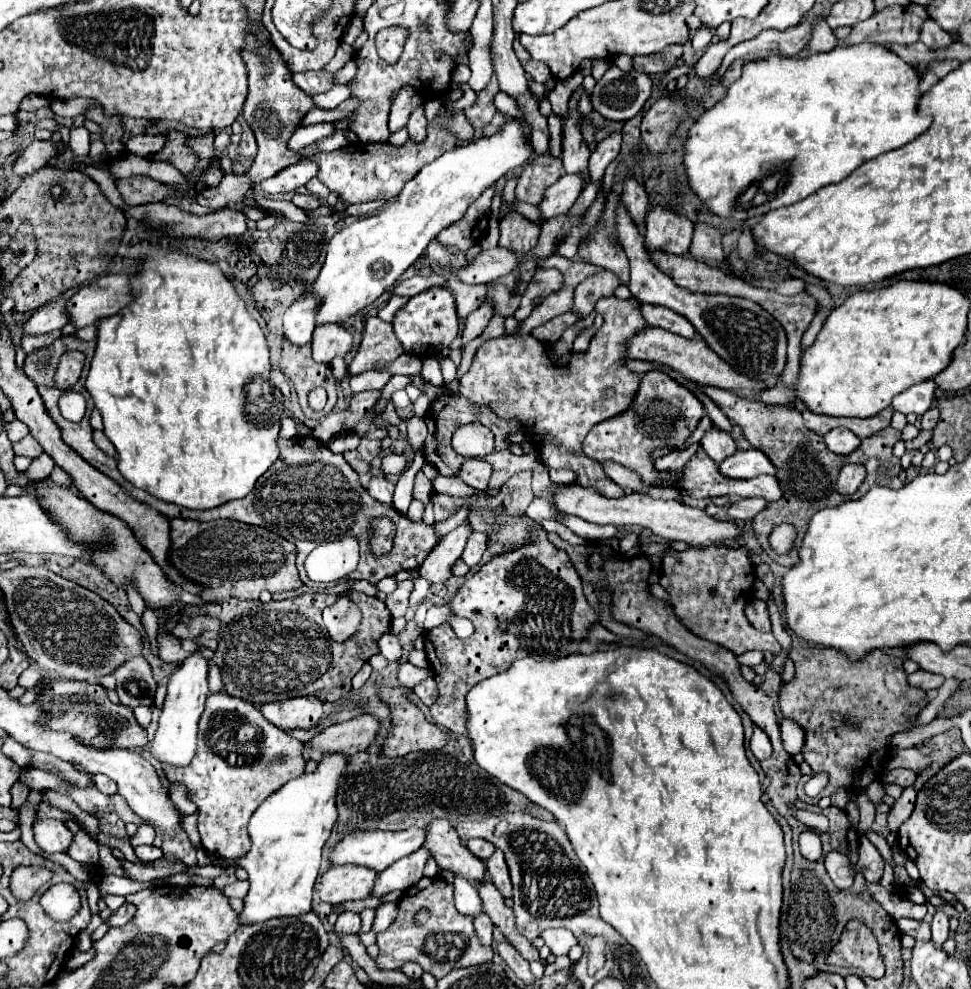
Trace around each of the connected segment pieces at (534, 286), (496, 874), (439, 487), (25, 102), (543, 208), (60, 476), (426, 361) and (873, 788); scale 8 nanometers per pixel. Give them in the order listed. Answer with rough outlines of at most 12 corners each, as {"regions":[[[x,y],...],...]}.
{"regions":[[[537,269],[515,319],[523,321],[543,299],[563,285],[557,269]],[[503,853],[487,861],[489,879],[503,897],[511,897],[511,879]],[[437,475],[431,481],[437,493],[453,497],[483,495],[467,487],[459,477]],[[37,94],[23,98],[19,110],[49,107],[50,100]],[[563,175],[539,205],[543,223],[567,213],[583,191],[583,177]],[[54,466],[49,480],[59,486],[75,487],[69,475]],[[423,359],[421,375],[434,386],[444,386],[439,362]],[[879,781],[867,787],[867,795],[875,807],[883,803],[885,795]]]}

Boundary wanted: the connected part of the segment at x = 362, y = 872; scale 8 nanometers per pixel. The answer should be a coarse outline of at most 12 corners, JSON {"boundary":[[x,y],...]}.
{"boundary":[[331,867],[317,883],[321,901],[339,905],[371,895],[377,873]]}

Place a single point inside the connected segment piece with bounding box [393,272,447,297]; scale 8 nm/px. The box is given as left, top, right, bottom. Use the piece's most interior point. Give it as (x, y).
(417, 284)

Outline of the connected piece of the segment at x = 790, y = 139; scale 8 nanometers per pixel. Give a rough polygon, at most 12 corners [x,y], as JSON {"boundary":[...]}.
{"boundary":[[877,43],[751,61],[689,127],[687,181],[735,221],[925,133]]}

